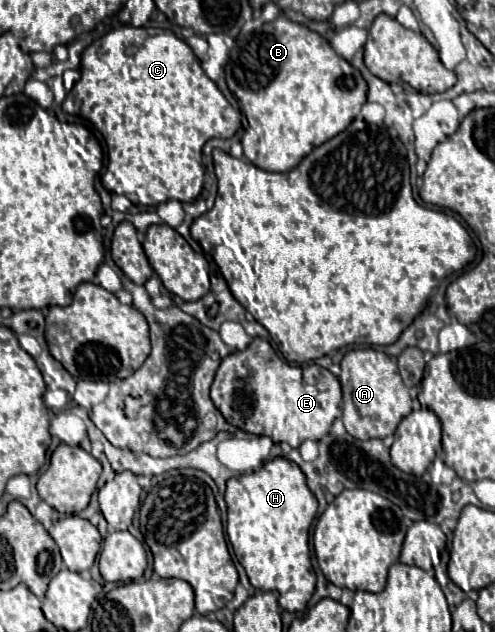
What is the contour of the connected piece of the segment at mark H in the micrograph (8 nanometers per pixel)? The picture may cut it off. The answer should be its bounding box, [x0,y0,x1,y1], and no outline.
[224,456,318,612]

